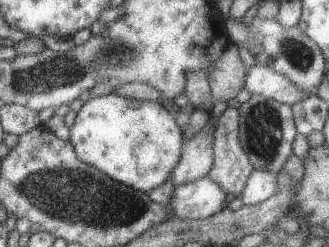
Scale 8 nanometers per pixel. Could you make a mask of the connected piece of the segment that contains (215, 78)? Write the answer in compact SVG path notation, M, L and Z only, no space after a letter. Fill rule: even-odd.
M235 44L229 45L216 62L216 70L211 71L208 76L212 94L209 102L212 106L202 108L210 113L217 100L228 102L231 98L235 98L244 88L246 74L247 68L239 55L239 47Z

